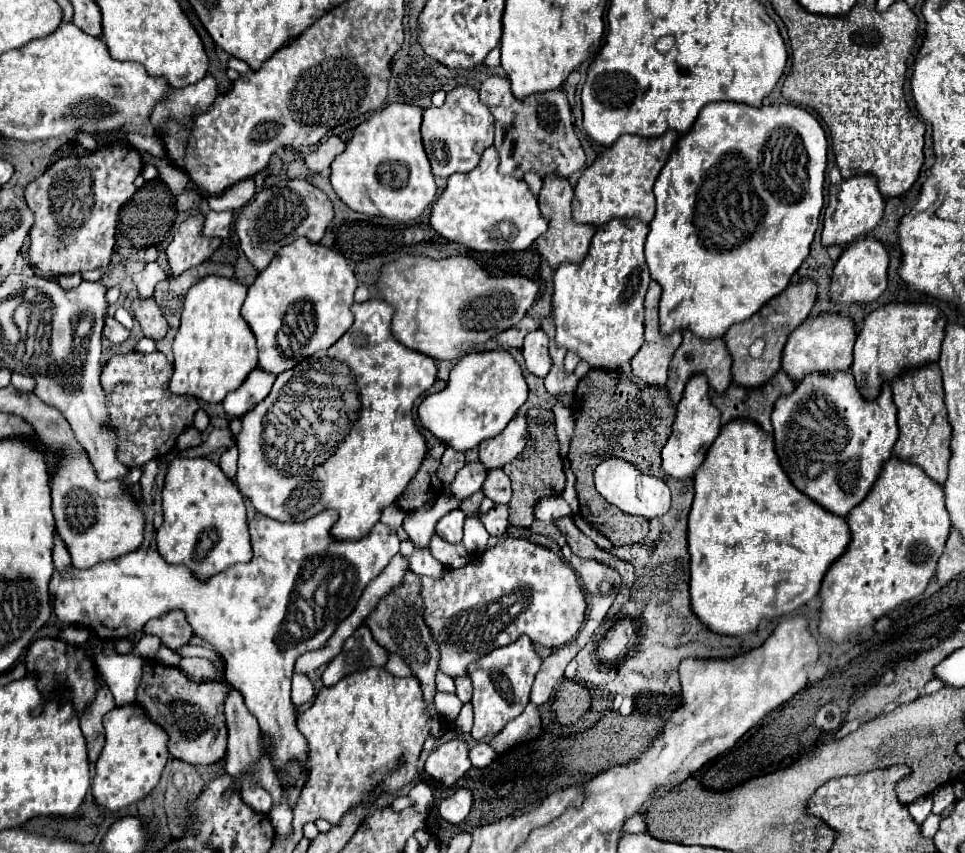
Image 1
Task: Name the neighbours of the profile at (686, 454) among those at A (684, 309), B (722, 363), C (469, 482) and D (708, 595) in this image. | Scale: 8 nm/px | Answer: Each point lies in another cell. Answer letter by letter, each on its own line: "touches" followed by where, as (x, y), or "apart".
A: apart
B: touches (689, 379)
C: apart
D: touches (706, 452)

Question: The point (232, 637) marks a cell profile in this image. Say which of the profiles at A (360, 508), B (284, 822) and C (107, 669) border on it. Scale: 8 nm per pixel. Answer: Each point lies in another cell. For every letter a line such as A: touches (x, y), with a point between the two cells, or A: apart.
A: touches (315, 514)
B: touches (286, 800)
C: touches (100, 638)

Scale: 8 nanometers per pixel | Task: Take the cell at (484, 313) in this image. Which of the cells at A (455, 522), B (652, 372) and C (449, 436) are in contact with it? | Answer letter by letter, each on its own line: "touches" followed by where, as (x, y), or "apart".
A: apart
B: apart
C: touches (465, 353)

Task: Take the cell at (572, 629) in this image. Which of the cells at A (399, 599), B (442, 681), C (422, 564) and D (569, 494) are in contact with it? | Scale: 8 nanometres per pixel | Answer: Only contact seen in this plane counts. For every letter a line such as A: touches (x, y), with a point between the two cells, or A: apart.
A: touches (425, 619)
B: touches (445, 673)
C: touches (427, 575)
D: apart

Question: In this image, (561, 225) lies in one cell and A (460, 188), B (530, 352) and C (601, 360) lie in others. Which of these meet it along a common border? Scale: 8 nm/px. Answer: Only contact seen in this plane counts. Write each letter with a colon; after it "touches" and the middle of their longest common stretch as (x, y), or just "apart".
A: touches (543, 216)
B: apart
C: touches (583, 257)

